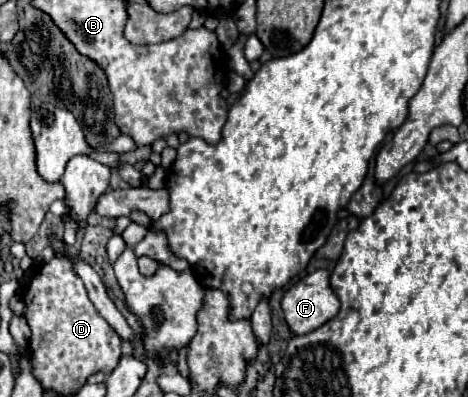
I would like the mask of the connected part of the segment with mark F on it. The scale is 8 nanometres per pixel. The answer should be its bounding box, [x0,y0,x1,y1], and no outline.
[283,270,339,334]

